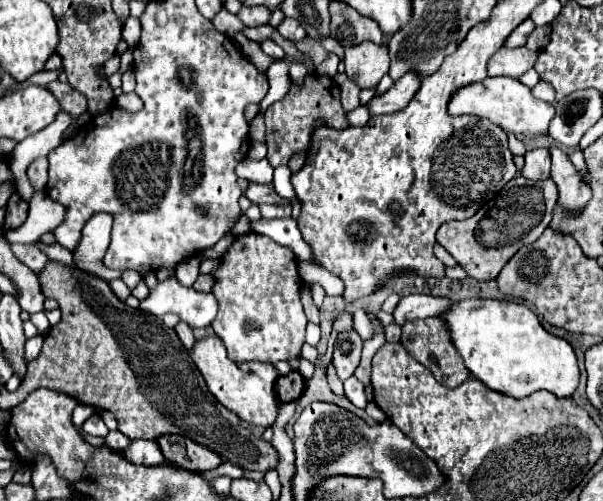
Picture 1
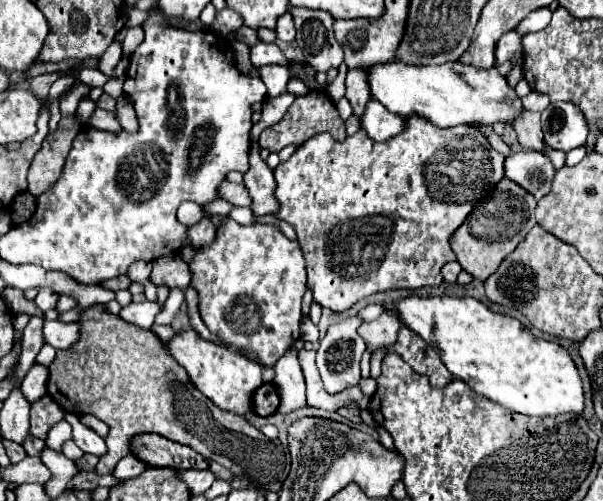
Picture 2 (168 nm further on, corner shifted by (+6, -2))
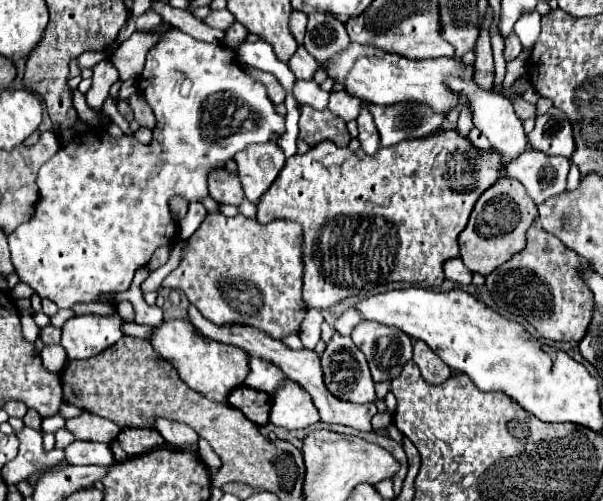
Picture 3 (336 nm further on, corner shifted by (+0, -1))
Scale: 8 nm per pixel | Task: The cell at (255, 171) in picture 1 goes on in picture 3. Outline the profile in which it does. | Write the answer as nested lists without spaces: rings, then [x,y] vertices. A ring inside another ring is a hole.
[[[299,46],[297,48],[297,52],[289,60],[289,66],[291,66],[291,72],[297,78],[301,78],[301,80],[311,80],[313,78],[313,72],[319,68],[317,60],[305,50],[305,46]]]

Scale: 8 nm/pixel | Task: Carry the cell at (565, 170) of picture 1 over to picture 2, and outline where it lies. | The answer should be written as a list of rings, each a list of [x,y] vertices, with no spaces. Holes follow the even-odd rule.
[[[525,111],[521,117],[517,117],[513,123],[513,129],[517,131],[519,145],[523,149],[535,149],[535,151],[545,151],[545,141],[543,141],[543,131],[541,131],[541,121],[539,113]]]

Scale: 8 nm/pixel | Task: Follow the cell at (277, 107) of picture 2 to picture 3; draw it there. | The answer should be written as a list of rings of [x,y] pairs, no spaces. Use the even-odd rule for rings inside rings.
[[[299,80],[293,86],[293,96],[301,105],[310,105],[315,110],[325,110],[327,108],[327,100],[329,100],[329,92],[321,90],[319,84],[314,80]]]

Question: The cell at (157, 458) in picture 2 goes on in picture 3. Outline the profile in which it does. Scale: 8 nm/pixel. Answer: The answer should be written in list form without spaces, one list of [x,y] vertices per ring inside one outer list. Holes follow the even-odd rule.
[[[123,428],[115,440],[111,440],[111,452],[117,462],[143,454],[155,446],[163,446],[163,438],[157,430],[147,428]]]

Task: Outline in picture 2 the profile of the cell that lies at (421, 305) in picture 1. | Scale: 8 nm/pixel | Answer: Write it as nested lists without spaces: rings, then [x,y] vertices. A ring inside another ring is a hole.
[[[385,311],[379,319],[371,321],[371,323],[363,323],[359,327],[359,335],[365,339],[367,347],[371,351],[379,349],[379,347],[391,347],[395,343],[395,333],[399,331],[397,323],[397,315],[389,315],[389,311]]]

